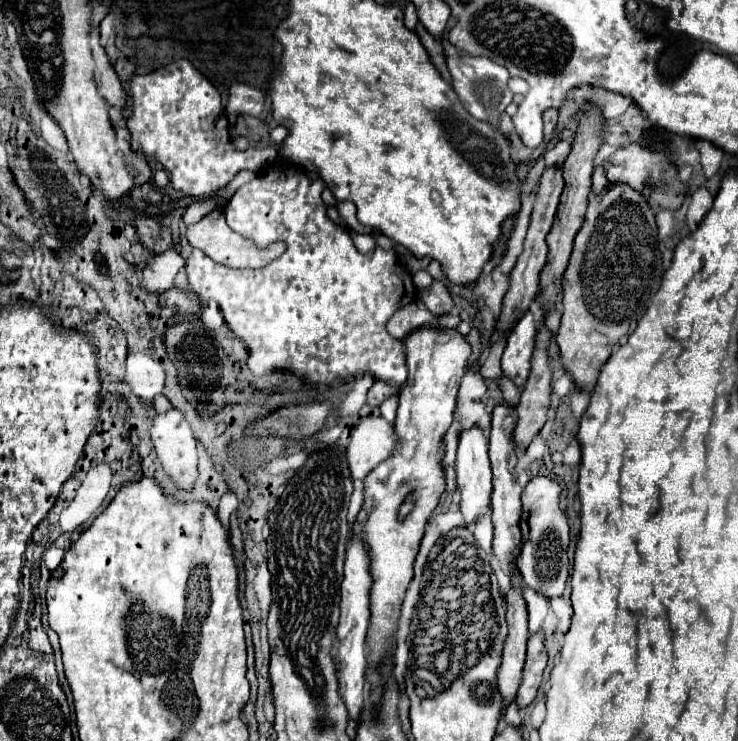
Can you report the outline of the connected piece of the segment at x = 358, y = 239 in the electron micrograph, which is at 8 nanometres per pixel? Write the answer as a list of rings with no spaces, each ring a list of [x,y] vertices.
[[[348,230],[348,232],[350,232],[350,236],[352,236],[352,240],[354,240],[354,244],[356,244],[356,248],[358,248],[360,252],[370,252],[370,250],[376,248],[376,242],[374,242],[372,236],[356,234],[354,230]]]

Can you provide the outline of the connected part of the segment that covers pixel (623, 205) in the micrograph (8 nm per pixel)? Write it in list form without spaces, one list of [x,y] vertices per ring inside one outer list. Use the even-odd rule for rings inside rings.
[[[610,184],[602,194],[592,196],[584,224],[574,240],[568,270],[564,274],[564,312],[560,330],[556,334],[562,368],[572,376],[578,390],[594,390],[600,368],[618,346],[618,340],[628,334],[630,324],[646,312],[652,294],[656,294],[660,288],[662,276],[664,268],[658,248],[658,228],[654,212],[646,200],[636,190],[630,190],[630,186],[622,184]]]

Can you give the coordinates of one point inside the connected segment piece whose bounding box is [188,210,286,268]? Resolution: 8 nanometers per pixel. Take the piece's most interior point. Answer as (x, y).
(212, 235)

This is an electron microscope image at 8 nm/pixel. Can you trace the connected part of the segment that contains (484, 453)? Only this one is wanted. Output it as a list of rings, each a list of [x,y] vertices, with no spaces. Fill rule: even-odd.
[[[470,428],[460,434],[458,458],[456,458],[456,482],[462,494],[460,510],[464,514],[466,524],[472,524],[490,510],[490,494],[492,494],[492,470],[490,470],[490,460],[488,460],[488,442],[480,428]]]

